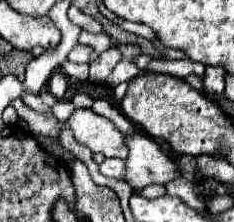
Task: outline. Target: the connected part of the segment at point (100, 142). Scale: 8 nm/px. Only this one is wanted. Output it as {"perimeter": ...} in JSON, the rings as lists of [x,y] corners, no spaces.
{"perimeter":[[[75,109],[67,119],[67,127],[71,127],[77,143],[89,147],[93,153],[119,159],[127,157],[127,147],[123,147],[123,133],[91,109]]]}

